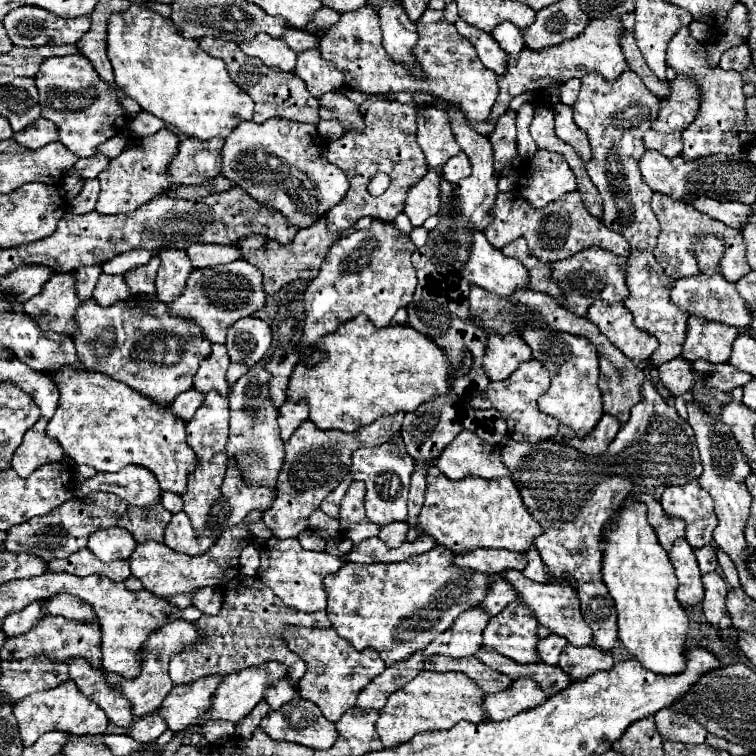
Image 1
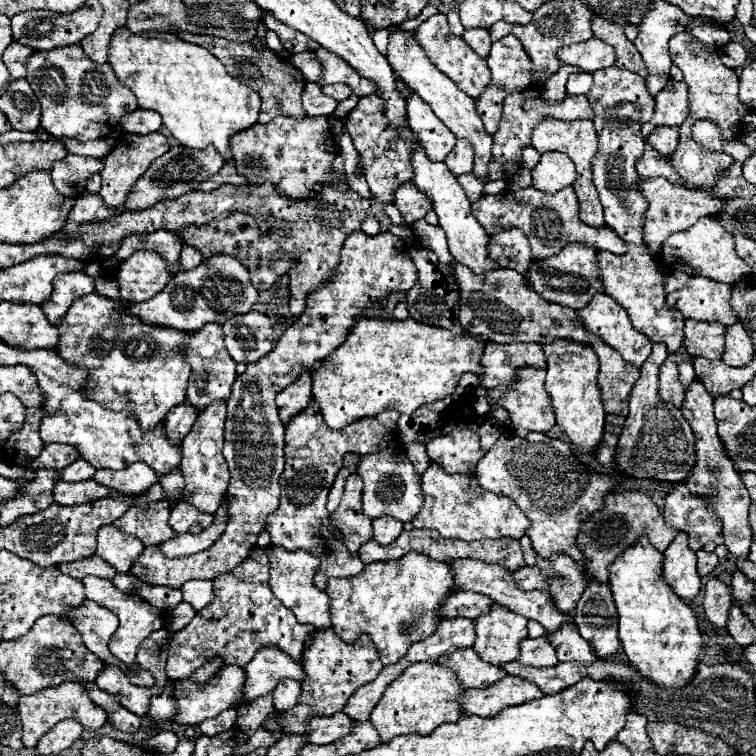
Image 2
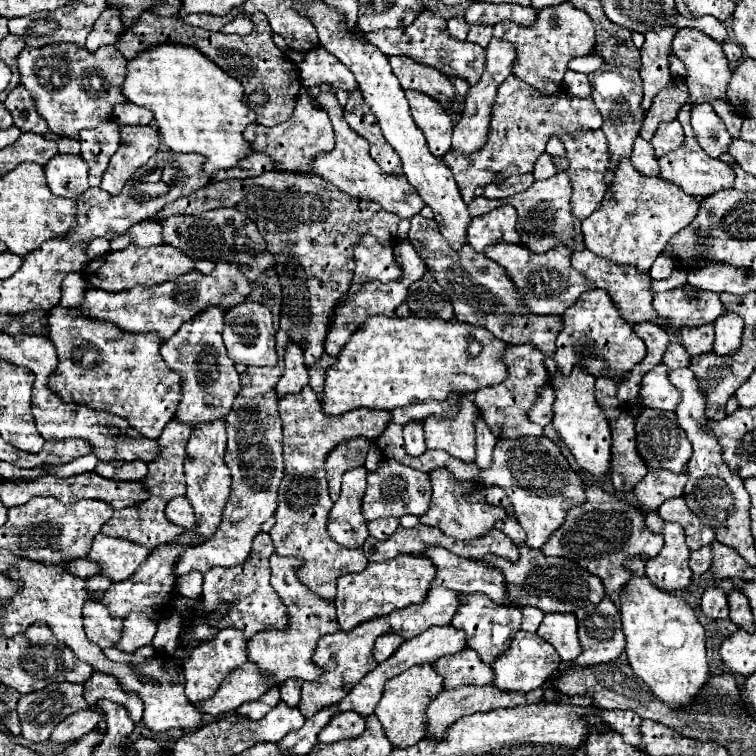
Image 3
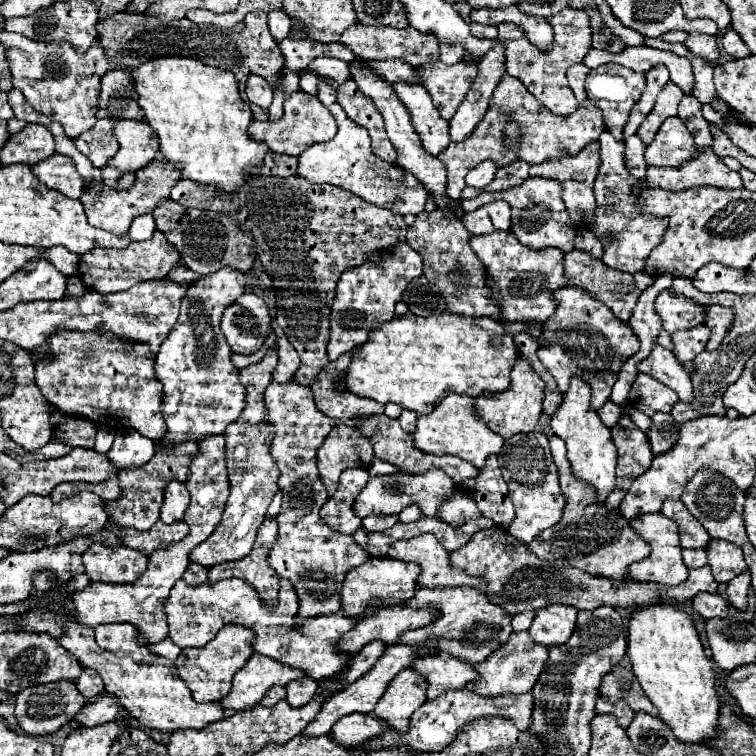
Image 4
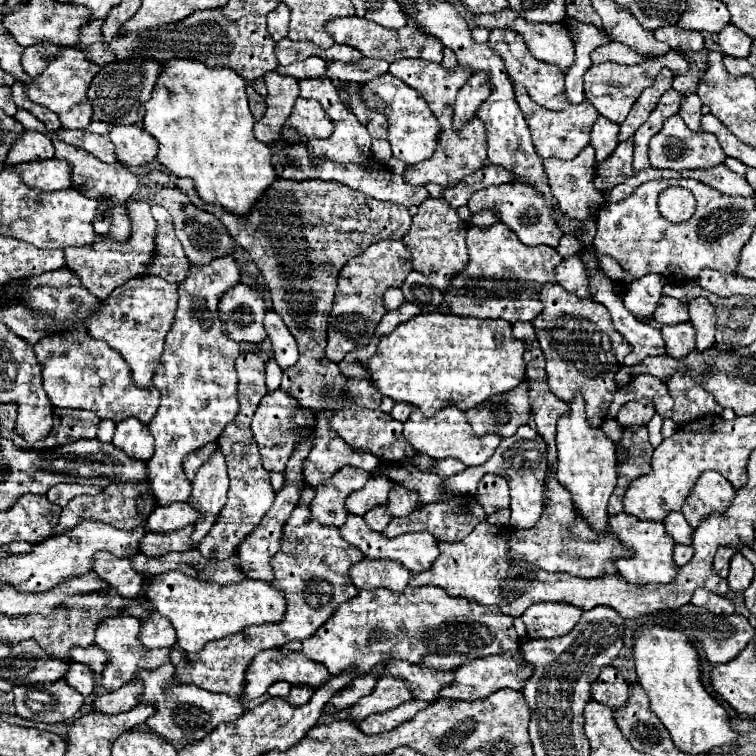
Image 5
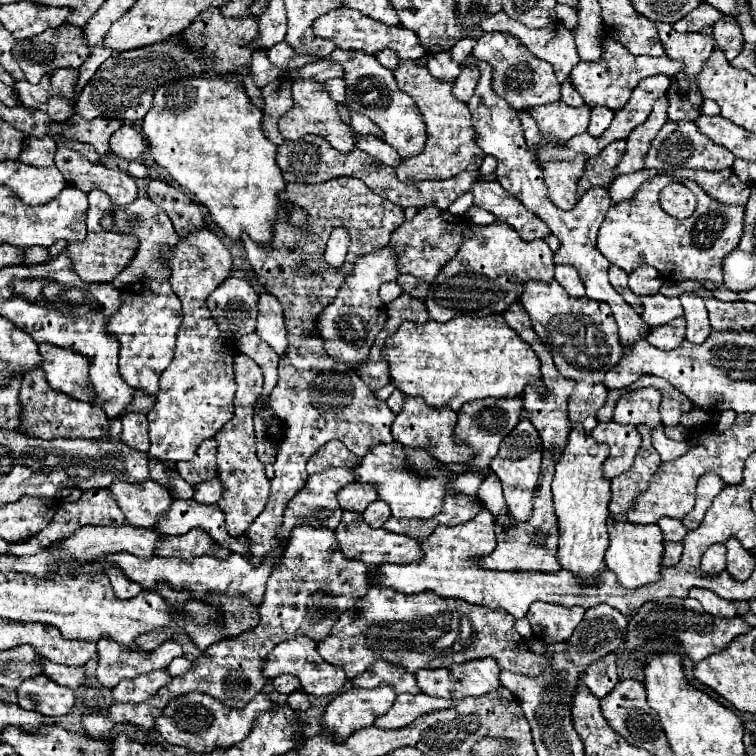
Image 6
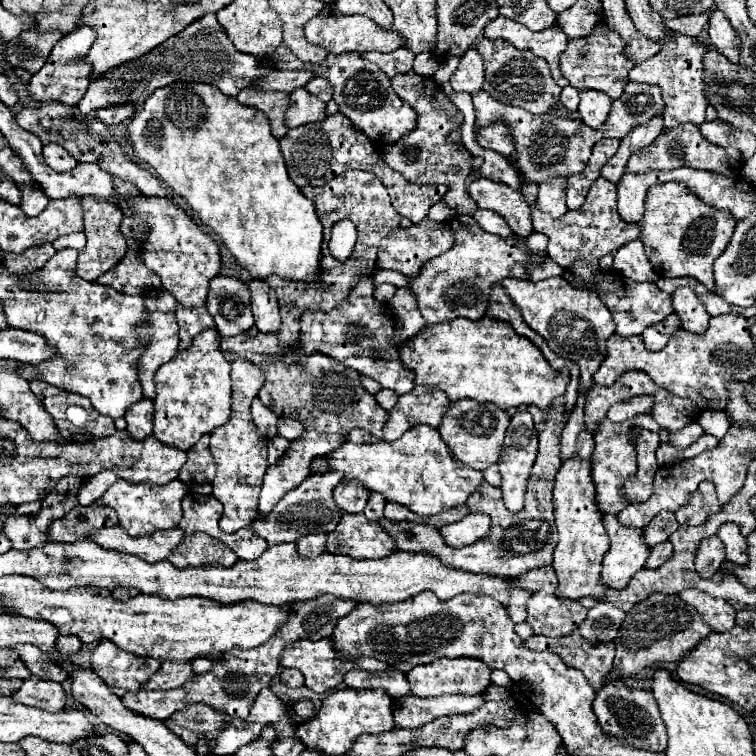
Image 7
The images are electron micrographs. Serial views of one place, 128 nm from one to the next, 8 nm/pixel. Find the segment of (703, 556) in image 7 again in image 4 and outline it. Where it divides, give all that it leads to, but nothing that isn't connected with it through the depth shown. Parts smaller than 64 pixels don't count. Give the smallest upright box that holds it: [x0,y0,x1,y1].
[706,540,748,582]

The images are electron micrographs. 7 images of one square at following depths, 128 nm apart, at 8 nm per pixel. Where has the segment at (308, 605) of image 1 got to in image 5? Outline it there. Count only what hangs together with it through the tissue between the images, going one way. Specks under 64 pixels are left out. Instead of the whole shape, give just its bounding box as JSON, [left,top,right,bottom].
[148,572,520,676]

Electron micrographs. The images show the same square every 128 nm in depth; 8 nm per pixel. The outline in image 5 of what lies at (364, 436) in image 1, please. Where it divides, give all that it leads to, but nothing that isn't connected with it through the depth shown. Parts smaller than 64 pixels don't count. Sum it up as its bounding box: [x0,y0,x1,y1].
[176,388,364,698]

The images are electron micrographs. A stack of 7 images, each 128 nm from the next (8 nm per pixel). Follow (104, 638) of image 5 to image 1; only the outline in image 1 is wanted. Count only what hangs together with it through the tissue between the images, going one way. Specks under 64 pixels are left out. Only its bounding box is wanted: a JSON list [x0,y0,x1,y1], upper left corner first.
[42,594,96,622]

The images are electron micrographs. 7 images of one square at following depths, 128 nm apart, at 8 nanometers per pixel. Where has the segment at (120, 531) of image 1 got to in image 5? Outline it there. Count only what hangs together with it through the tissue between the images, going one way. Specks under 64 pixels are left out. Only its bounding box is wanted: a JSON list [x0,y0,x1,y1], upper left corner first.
[92,552,144,598]

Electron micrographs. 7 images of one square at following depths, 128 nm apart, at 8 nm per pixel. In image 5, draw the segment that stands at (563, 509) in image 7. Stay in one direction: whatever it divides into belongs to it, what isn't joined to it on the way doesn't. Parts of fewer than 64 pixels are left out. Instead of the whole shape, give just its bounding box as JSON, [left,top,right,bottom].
[558,392,616,530]

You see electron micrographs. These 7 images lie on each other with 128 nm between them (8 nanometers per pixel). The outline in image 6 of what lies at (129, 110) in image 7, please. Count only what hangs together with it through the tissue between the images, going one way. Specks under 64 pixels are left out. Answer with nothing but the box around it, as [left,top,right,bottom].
[52,114,122,156]

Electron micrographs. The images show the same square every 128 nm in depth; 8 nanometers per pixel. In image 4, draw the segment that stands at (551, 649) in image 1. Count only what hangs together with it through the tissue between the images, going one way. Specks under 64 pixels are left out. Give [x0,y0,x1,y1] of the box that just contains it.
[466,632,548,696]

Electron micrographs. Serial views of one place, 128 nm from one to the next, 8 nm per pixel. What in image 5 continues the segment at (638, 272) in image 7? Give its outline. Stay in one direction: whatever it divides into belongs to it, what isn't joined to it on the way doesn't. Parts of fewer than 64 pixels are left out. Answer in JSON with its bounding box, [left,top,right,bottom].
[624,274,666,320]

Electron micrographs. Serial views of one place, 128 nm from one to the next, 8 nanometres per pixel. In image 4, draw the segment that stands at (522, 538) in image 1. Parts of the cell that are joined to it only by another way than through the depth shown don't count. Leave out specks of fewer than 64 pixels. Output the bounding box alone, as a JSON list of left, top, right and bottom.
[436,488,482,526]

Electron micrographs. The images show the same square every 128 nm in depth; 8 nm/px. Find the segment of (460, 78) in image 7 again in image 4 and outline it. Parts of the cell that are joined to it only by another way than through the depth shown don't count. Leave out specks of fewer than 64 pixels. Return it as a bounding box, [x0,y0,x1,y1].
[450,42,506,142]

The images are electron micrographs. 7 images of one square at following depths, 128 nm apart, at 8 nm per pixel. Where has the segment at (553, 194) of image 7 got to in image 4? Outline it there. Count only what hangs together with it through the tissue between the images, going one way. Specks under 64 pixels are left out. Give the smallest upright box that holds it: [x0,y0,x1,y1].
[530,142,600,228]

